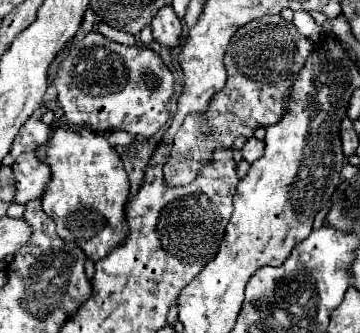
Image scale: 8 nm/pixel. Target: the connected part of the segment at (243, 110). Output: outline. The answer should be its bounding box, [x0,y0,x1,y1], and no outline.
[163,16,317,186]

